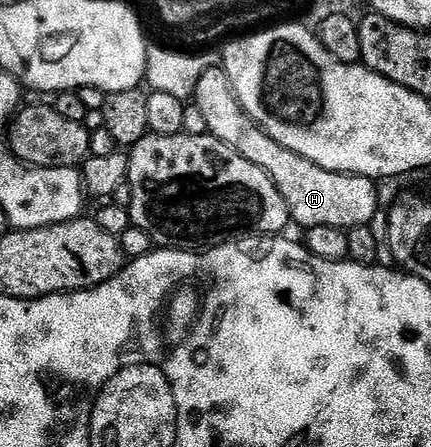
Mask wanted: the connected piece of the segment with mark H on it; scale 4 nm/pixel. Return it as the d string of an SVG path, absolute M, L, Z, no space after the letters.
M222 66L211 67L202 73L197 83L193 105L201 111L208 126L208 132L215 139L229 145L245 161L253 161L271 178L271 186L283 198L287 211L300 223L303 229L309 227L365 227L380 214L379 191L376 180L360 175L346 175L329 169L321 169L313 161L285 149L273 137L269 137L245 113L231 89L229 77Z

